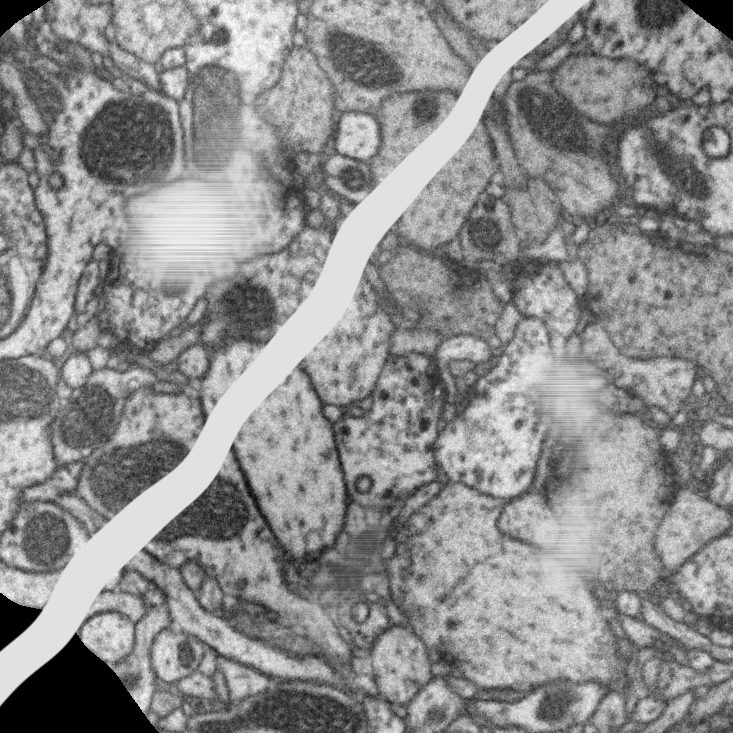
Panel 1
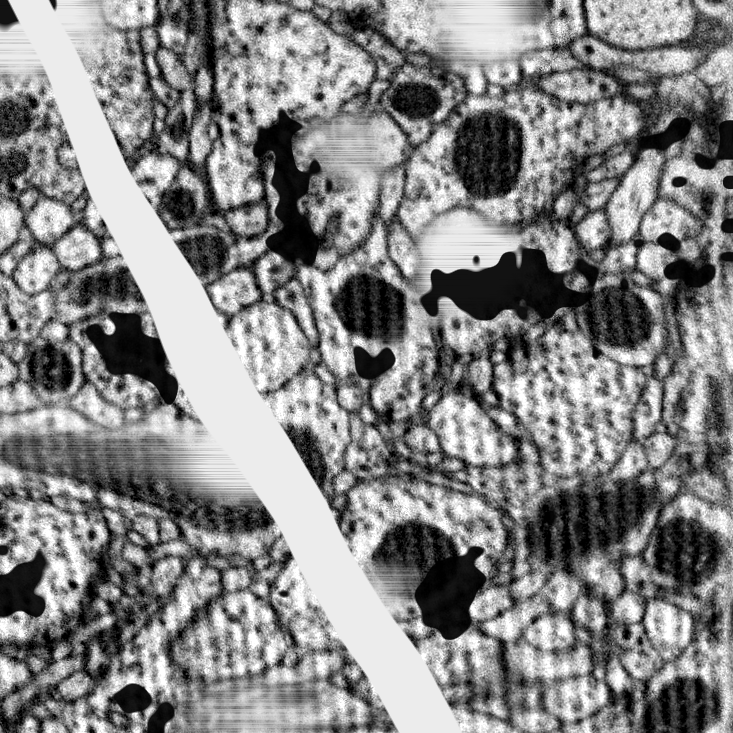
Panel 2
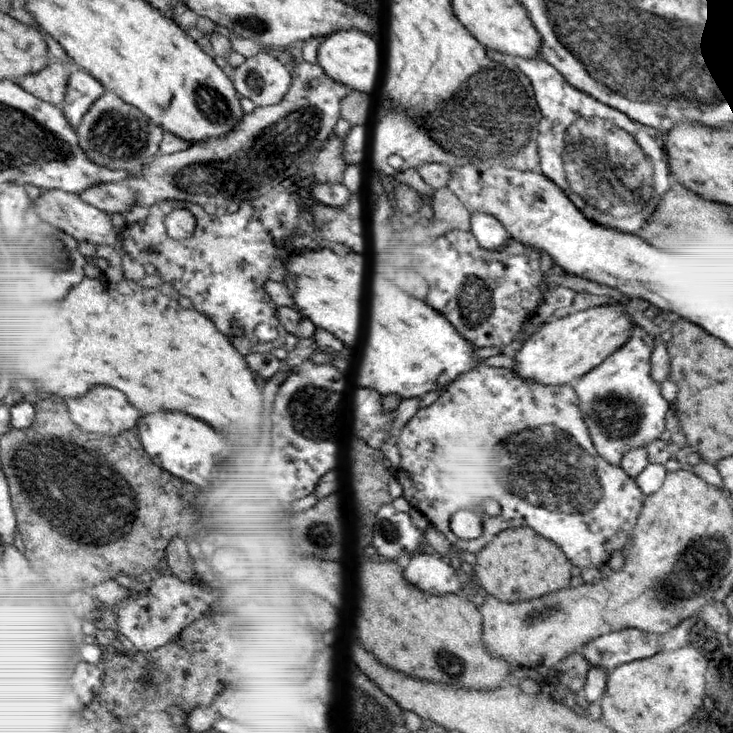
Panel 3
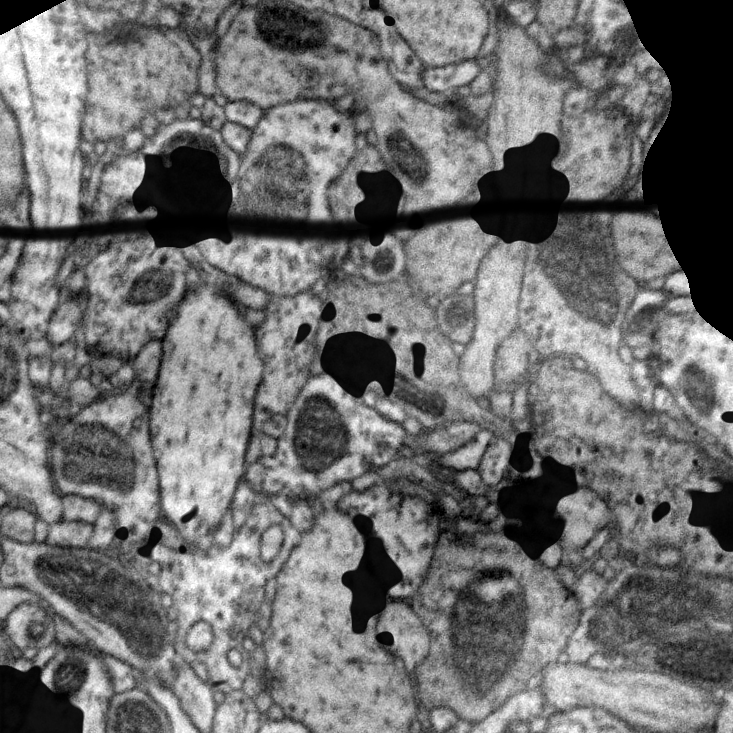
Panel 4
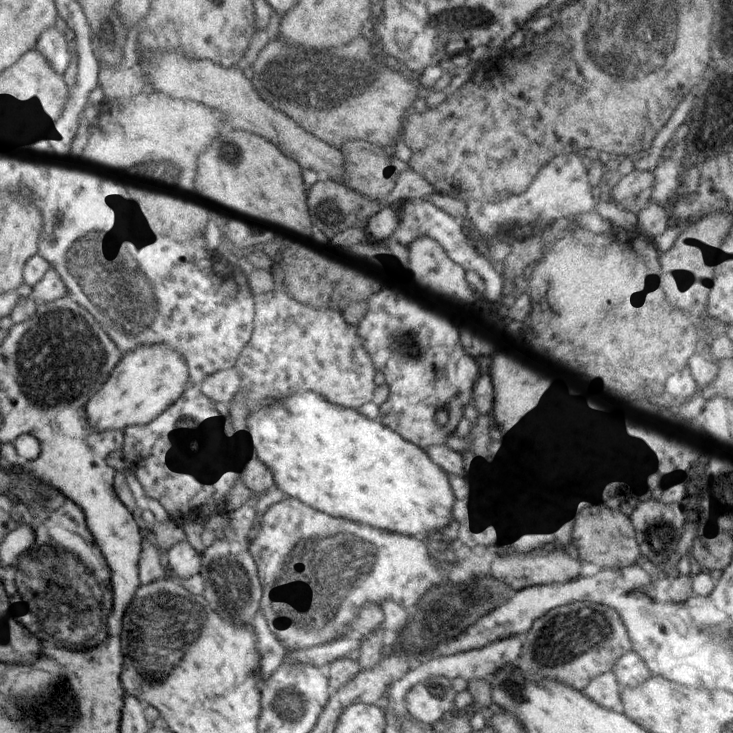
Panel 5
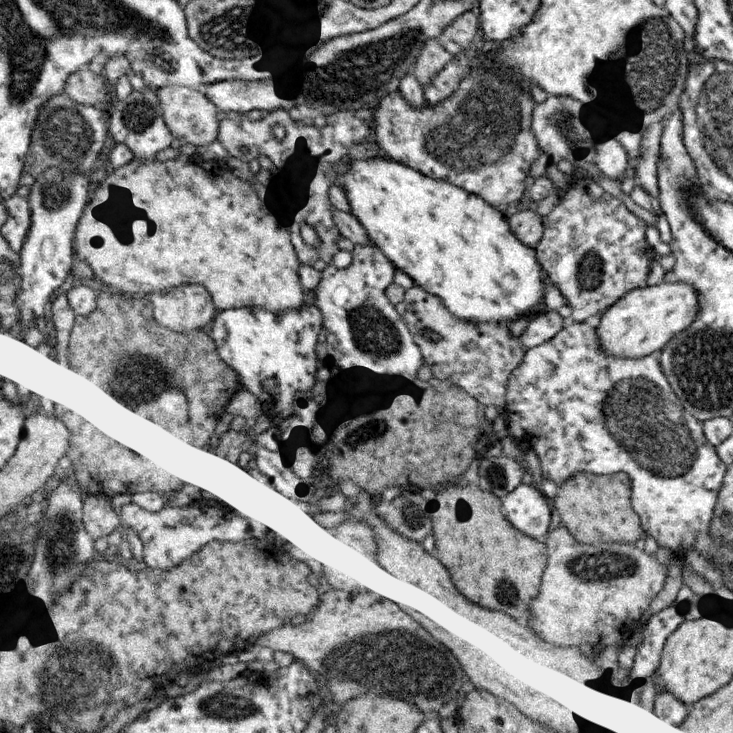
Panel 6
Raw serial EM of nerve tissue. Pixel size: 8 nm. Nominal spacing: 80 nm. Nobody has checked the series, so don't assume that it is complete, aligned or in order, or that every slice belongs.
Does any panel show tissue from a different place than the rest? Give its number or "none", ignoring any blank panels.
2

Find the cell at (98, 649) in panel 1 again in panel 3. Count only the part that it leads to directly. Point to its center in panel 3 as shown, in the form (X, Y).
(349, 56)

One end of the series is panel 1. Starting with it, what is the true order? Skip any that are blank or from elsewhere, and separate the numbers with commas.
1, 5, 6, 4, 3

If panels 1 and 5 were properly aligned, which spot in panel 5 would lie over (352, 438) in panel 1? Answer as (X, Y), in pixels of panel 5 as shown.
(398, 411)

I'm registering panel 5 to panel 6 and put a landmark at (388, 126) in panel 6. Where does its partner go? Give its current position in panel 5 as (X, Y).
(407, 562)

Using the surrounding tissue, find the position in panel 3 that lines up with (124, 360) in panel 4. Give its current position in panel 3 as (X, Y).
(423, 261)

